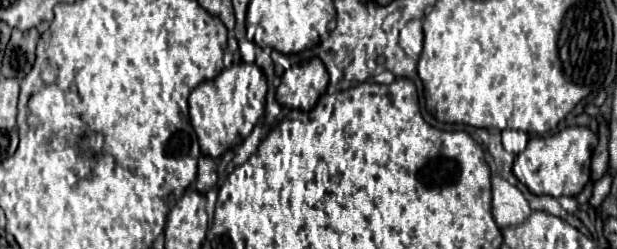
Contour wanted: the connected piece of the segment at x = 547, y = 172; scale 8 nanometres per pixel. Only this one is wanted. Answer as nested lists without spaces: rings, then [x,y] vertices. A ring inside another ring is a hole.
[[[572,126],[558,134],[534,136],[528,140],[526,150],[518,156],[518,168],[514,160],[514,172],[532,194],[548,194],[548,196],[576,196],[582,192],[586,182],[590,182],[590,156],[596,146],[598,136],[586,126]]]

